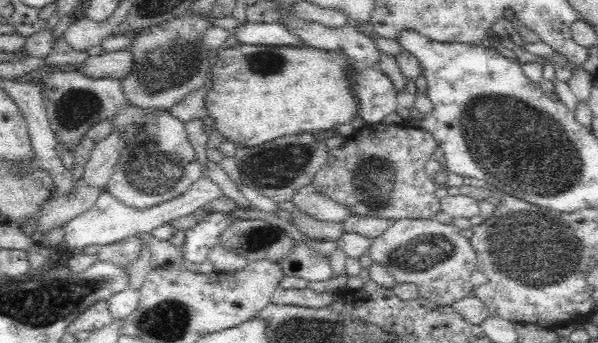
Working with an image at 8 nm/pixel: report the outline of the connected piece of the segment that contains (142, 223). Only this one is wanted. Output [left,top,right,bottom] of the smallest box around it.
[63,174,224,252]

